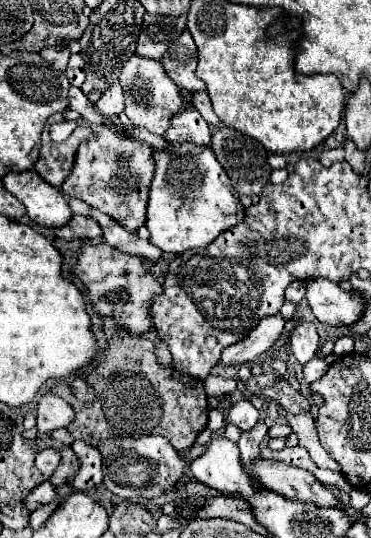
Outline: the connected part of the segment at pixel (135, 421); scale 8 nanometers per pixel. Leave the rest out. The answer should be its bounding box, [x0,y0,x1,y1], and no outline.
[53,320,209,450]

